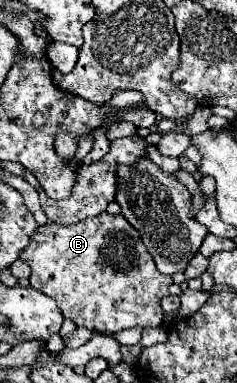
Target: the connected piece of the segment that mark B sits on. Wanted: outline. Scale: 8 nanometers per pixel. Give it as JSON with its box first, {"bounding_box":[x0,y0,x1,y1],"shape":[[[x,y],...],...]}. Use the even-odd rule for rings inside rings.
{"bounding_box":[19,214,173,332],"shape":[[[99,214],[89,218],[87,222],[77,224],[55,224],[49,222],[39,226],[35,238],[31,238],[29,246],[19,256],[29,264],[31,276],[29,282],[35,290],[55,298],[59,310],[65,318],[73,320],[77,326],[95,328],[99,332],[119,332],[123,328],[153,328],[163,322],[161,298],[169,294],[169,286],[173,284],[171,276],[161,274],[145,248],[139,232],[123,218],[123,214]]]}

